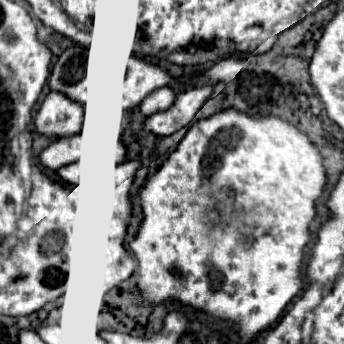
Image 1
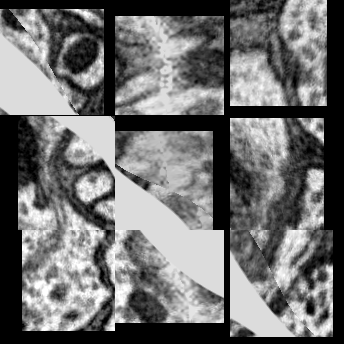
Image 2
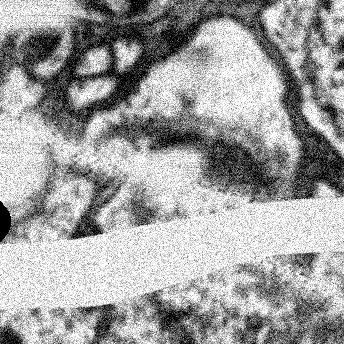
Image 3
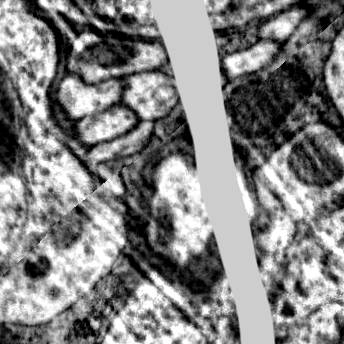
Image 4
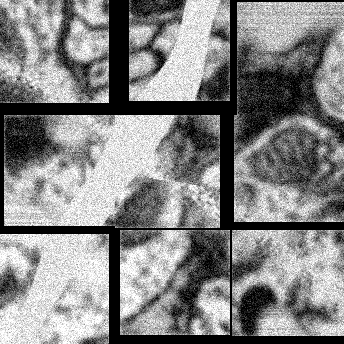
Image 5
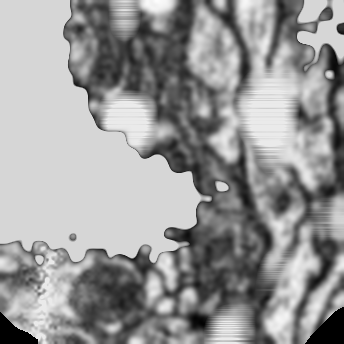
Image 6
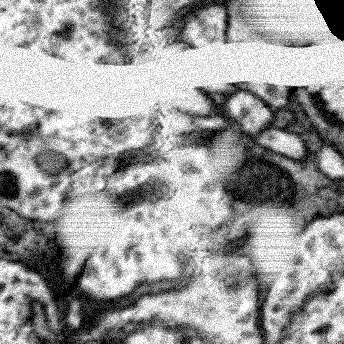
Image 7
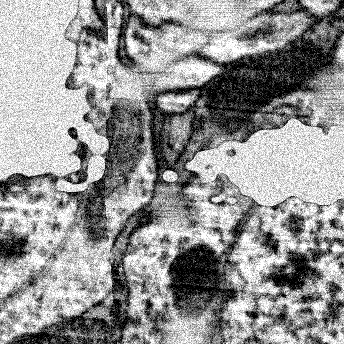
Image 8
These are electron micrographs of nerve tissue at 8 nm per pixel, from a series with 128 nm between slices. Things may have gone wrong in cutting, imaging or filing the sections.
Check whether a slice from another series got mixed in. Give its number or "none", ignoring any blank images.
6

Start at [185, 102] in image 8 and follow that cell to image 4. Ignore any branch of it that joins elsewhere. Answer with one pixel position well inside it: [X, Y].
[130, 144]

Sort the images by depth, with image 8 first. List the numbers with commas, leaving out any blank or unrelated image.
8, 5, 4, 7, 1, 2, 3

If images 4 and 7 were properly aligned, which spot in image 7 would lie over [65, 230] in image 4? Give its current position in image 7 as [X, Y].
[68, 169]

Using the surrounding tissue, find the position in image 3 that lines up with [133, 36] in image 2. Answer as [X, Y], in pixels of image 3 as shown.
[104, 9]

